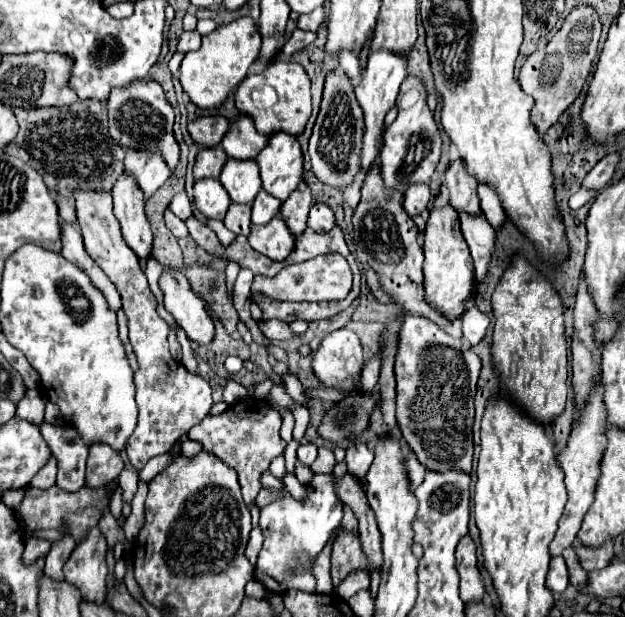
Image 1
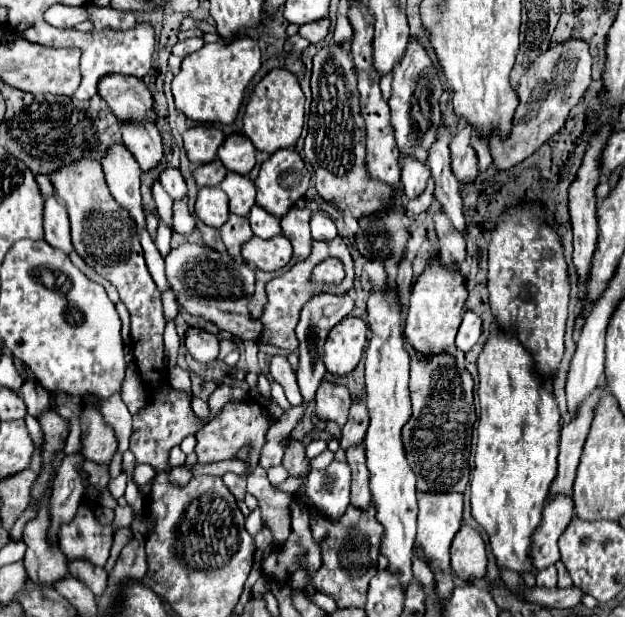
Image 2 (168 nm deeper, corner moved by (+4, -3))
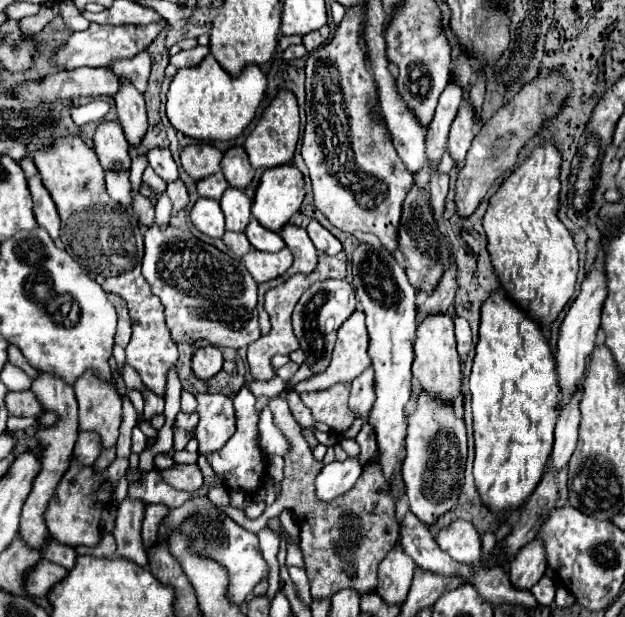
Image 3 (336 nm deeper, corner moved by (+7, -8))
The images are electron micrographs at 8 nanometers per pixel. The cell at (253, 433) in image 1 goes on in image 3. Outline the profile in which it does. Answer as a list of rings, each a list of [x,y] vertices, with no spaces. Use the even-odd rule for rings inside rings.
[[[196,394],[198,400],[198,454],[208,456],[218,452],[236,432],[234,404],[224,394]]]

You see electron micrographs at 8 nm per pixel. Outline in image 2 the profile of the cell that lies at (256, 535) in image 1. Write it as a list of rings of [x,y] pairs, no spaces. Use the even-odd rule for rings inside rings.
[[[255,507],[255,509],[249,513],[249,517],[247,517],[247,521],[245,521],[245,527],[247,527],[247,531],[249,531],[251,535],[255,535],[255,533],[261,529],[261,525],[263,525],[263,521],[261,521],[261,509]]]

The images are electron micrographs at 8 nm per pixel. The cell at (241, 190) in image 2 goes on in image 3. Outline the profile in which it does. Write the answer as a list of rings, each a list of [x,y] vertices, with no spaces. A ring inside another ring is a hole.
[[[226,188],[220,198],[220,206],[226,216],[226,230],[244,232],[250,220],[250,198],[238,188]]]

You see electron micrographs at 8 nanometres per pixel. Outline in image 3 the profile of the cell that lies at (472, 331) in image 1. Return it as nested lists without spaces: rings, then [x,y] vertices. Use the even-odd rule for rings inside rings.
[[[456,318],[456,320],[454,320],[454,324],[456,324],[458,354],[460,354],[460,360],[464,362],[464,360],[466,360],[466,354],[468,354],[468,350],[472,348],[472,330],[470,330],[470,324],[468,324],[468,320],[464,320],[464,318]]]

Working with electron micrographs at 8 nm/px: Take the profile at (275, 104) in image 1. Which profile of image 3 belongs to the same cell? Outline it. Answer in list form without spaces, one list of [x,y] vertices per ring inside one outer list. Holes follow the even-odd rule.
[[[278,90],[276,98],[270,100],[270,104],[266,106],[262,118],[258,120],[258,124],[254,126],[254,130],[246,138],[244,148],[246,148],[246,152],[250,156],[250,162],[252,162],[254,168],[268,170],[268,168],[276,168],[276,166],[292,162],[298,138],[300,138],[298,100],[296,100],[294,92],[290,92],[290,90]]]

